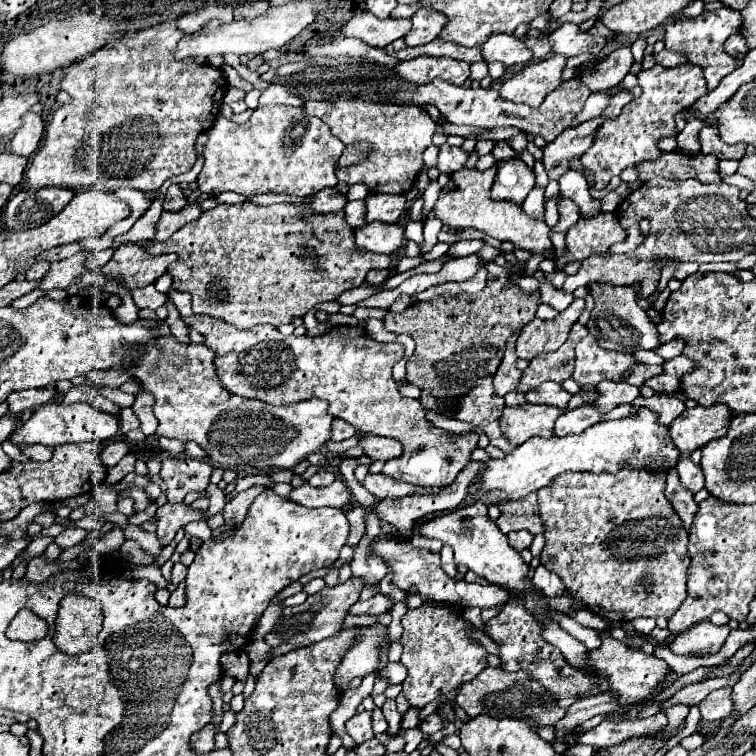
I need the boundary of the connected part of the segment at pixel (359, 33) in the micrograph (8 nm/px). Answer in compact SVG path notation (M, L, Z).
M358 12L352 20L348 20L340 30L338 36L344 38L358 38L368 46L386 48L398 38L404 38L410 30L410 20L402 18L386 18L380 20L370 12Z

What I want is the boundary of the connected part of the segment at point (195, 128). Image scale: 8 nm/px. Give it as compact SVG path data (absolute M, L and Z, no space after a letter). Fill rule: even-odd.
M162 22L134 32L132 36L124 36L116 44L108 44L72 64L62 80L62 90L72 96L72 102L60 106L52 118L52 124L46 128L44 144L34 154L34 160L26 172L30 186L58 186L76 192L88 188L114 192L120 186L160 190L168 178L188 172L196 162L196 136L214 124L228 82L218 68L196 64L192 56L176 60L174 50L180 38L184 38L184 34L178 32L172 22Z

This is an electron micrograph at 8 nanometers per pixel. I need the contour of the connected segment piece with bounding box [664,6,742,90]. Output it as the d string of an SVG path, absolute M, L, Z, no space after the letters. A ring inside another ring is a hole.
M722 6L718 10L712 12L702 12L696 18L678 18L678 20L670 20L664 24L666 30L666 48L670 50L686 50L686 54L690 54L690 64L698 64L706 70L706 82L708 82L708 90L714 90L720 80L724 76L728 76L730 72L734 72L740 62L736 58L732 58L730 54L724 52L724 42L728 36L736 34L740 30L742 24L742 16L740 12Z

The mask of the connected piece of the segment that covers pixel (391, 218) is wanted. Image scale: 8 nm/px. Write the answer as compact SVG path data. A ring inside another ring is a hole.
M368 194L366 196L366 220L368 222L382 222L382 224L396 224L402 212L406 210L406 196L394 194Z

